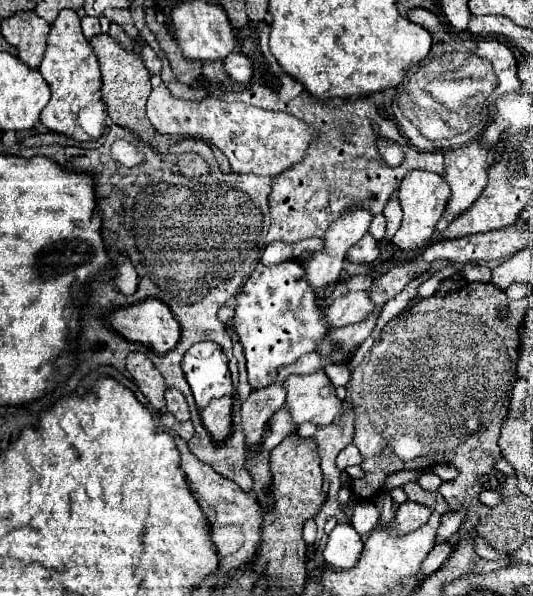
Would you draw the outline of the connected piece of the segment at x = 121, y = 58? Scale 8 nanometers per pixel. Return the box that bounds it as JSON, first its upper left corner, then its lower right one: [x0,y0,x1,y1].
[91,34,175,152]

